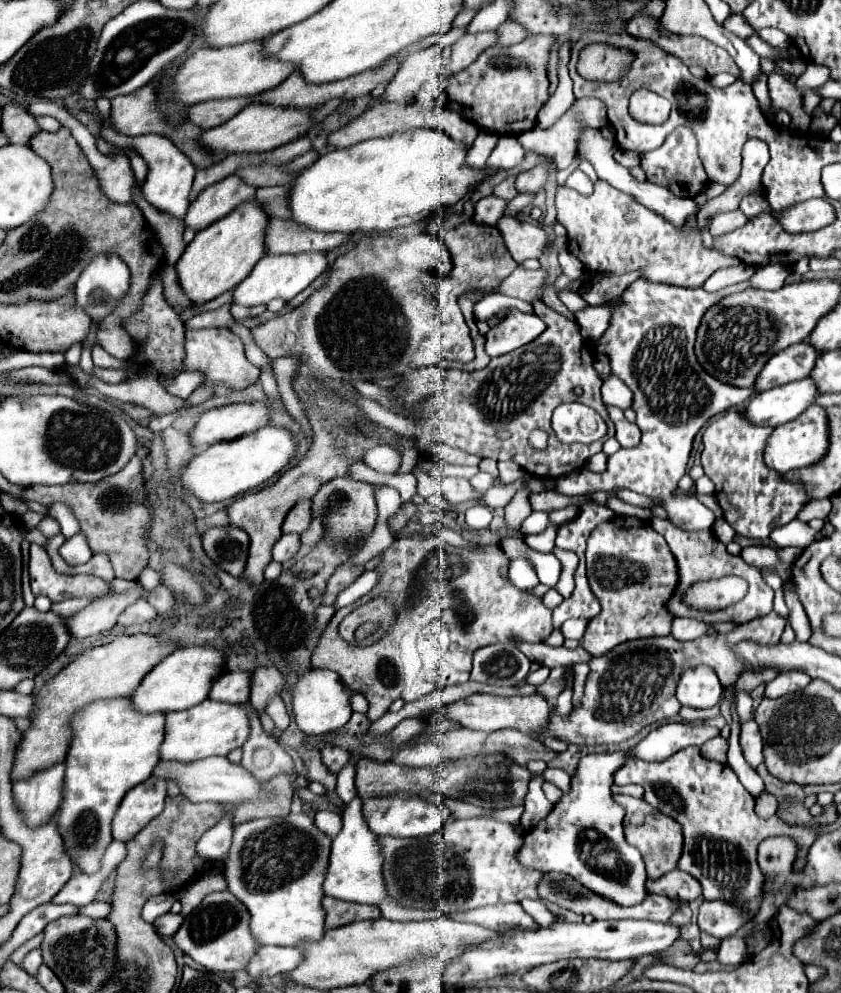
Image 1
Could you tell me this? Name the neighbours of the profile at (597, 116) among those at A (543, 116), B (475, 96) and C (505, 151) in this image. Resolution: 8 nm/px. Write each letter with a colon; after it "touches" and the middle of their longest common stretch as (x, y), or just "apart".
A: touches (559, 117)
B: touches (526, 130)
C: touches (521, 144)

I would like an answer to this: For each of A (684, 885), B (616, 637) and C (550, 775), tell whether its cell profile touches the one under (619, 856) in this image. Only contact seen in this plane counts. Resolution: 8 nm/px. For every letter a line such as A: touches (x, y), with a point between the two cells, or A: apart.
A: touches (646, 886)
B: apart
C: touches (570, 787)

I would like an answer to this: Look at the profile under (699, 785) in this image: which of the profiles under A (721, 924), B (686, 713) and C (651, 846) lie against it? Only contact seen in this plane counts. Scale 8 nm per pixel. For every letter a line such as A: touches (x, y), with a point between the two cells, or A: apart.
A: touches (730, 903)
B: apart
C: touches (682, 841)

